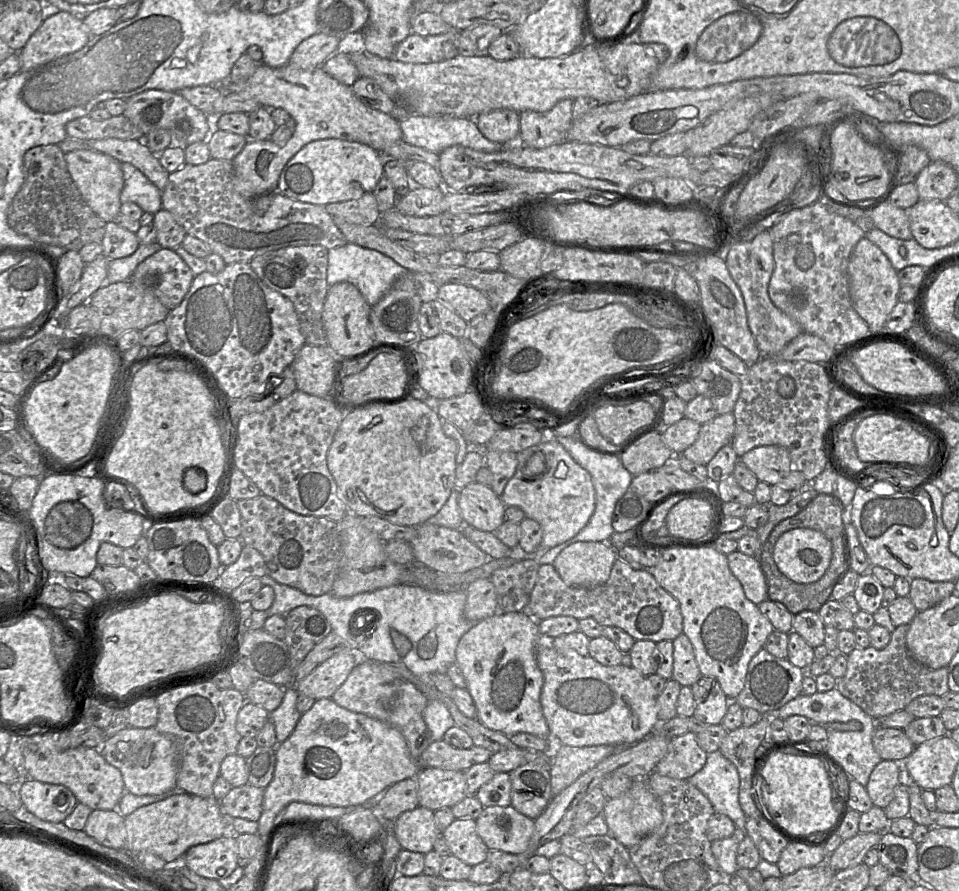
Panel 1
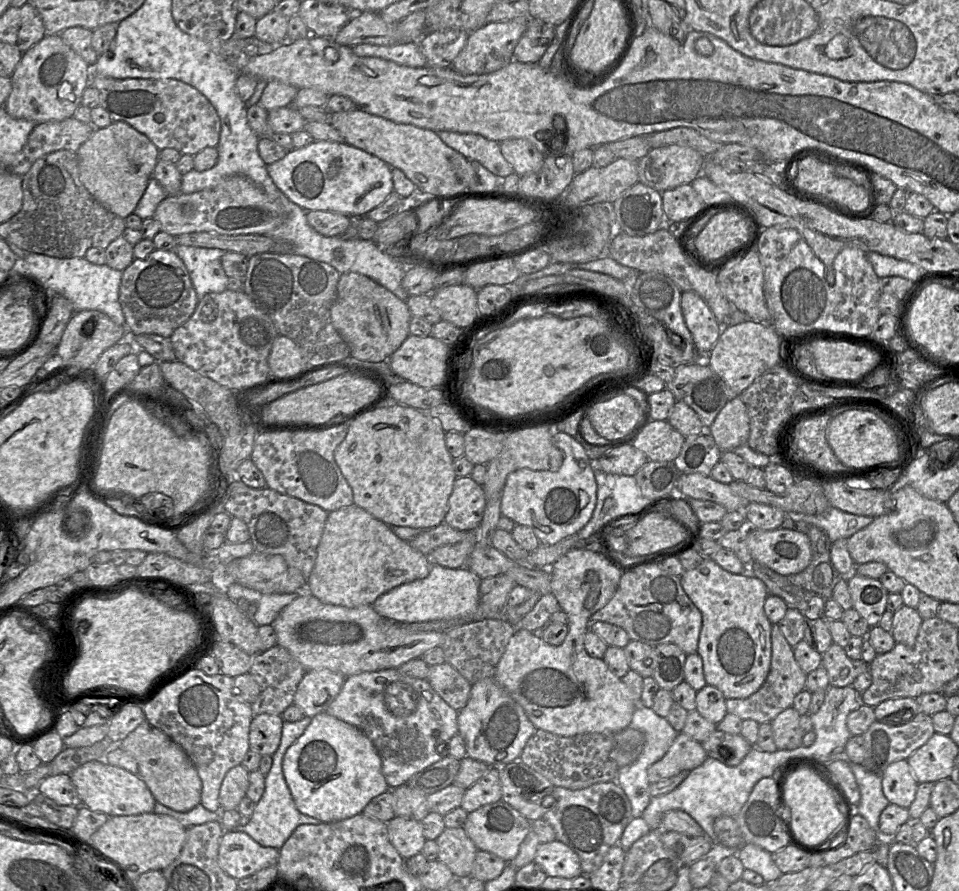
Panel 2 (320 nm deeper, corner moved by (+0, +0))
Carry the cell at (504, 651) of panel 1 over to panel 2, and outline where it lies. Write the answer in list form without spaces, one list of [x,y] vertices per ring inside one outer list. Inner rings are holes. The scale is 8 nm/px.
[[[494,678],[483,679],[472,684],[468,703],[458,714],[458,727],[459,734],[463,737],[466,744],[467,756],[484,762],[490,767],[502,767],[517,761],[527,741],[537,730],[519,703]]]

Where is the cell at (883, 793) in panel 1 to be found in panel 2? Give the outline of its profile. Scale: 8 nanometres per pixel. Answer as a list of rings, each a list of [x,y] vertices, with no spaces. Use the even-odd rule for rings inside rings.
[[[907,760],[891,763],[882,775],[882,791],[891,804],[908,808],[916,795],[918,782]]]

